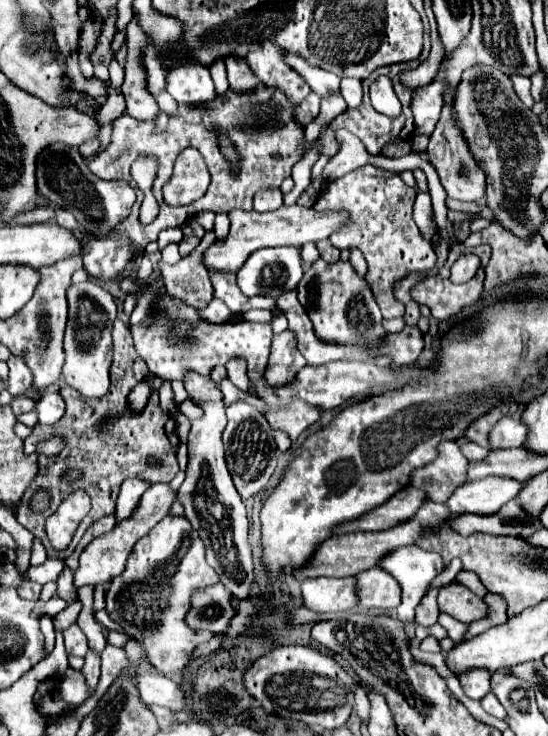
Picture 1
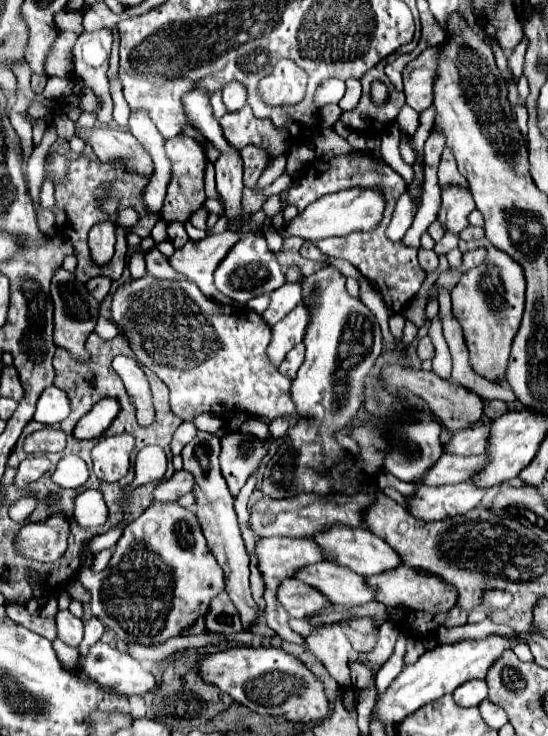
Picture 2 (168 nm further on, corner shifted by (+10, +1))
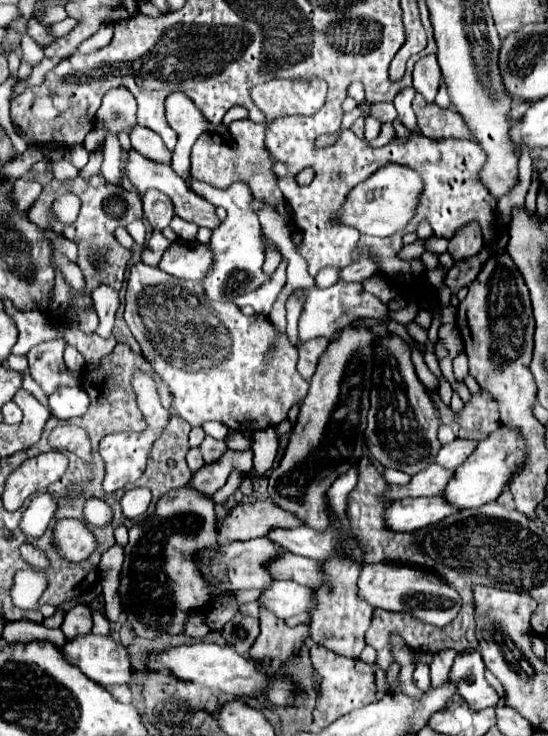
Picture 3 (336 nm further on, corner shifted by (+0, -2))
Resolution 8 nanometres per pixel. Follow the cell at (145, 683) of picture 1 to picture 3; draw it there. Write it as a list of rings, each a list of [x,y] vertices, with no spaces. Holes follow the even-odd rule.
[[[79,635],[75,639],[65,641],[65,645],[61,647],[63,657],[71,663],[77,665],[89,679],[101,683],[101,685],[129,685],[133,679],[133,669],[131,669],[131,659],[127,649],[111,635],[103,637],[103,635]]]

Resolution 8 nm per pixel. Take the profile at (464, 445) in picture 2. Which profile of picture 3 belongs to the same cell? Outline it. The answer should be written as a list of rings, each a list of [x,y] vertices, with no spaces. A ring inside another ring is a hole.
[[[457,439],[449,445],[443,445],[435,457],[435,463],[449,469],[449,471],[455,471],[477,447],[477,441],[467,441],[467,439]]]

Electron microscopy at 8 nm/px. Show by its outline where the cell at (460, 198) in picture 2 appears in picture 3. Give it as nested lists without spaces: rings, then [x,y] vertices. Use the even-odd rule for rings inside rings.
[[[477,223],[467,225],[467,229],[459,231],[451,241],[449,241],[449,255],[453,261],[463,261],[473,255],[477,255],[483,249],[483,235]]]

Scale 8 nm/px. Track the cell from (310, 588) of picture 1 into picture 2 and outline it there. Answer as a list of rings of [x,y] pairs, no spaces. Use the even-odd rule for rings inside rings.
[[[289,578],[281,582],[277,590],[277,598],[291,618],[309,618],[329,606],[325,594],[321,594],[317,588],[305,582],[297,582],[297,578]]]

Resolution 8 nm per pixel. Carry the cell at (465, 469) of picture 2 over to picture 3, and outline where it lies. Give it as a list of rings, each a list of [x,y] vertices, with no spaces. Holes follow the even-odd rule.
[[[429,465],[427,469],[415,473],[407,485],[387,485],[383,491],[383,497],[387,501],[403,499],[403,497],[433,497],[441,495],[445,485],[451,479],[451,471],[439,467],[439,465]]]

